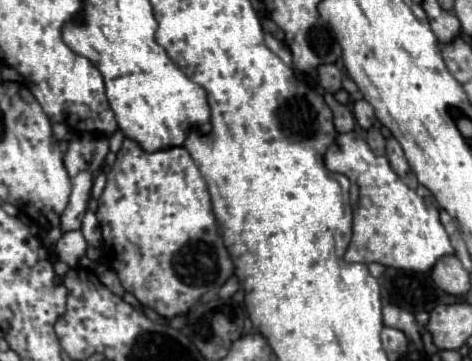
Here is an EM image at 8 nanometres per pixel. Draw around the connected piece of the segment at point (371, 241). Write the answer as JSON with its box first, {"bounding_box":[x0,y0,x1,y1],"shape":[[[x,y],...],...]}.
{"bounding_box":[325,133,455,273],"shape":[[[357,133],[339,135],[335,145],[325,155],[325,167],[329,171],[347,175],[351,181],[353,237],[351,237],[349,249],[345,253],[347,261],[357,261],[357,263],[365,263],[365,265],[381,263],[385,267],[397,267],[397,269],[405,269],[405,271],[425,273],[435,267],[435,261],[439,261],[439,257],[455,255],[449,235],[439,221],[439,211],[435,207],[427,207],[425,201],[399,179],[399,175],[391,169],[387,157],[377,157],[373,151],[369,151],[369,145],[363,141],[361,135],[357,135]]]}

